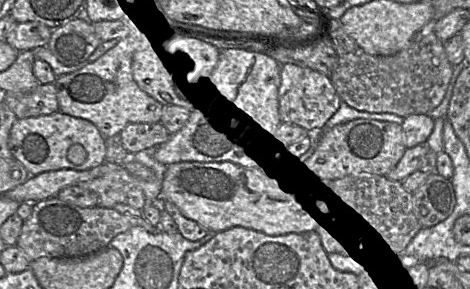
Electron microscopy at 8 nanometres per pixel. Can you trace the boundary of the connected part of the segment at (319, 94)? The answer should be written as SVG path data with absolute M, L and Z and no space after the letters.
M282 64L280 75L278 98L281 124L295 126L309 133L322 132L341 104L330 78L321 72L294 64Z

